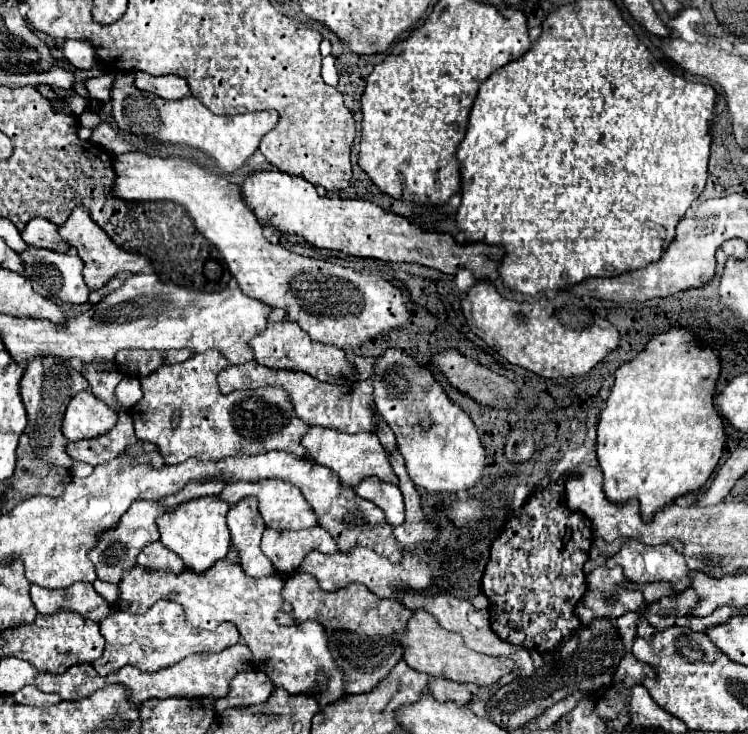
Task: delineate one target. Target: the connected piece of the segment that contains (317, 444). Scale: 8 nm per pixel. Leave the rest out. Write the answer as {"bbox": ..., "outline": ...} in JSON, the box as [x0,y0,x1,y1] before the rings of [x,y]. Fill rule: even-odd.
{"bbox":[301,427,399,487],"outline":[[[309,427],[309,431],[301,437],[301,445],[307,451],[307,459],[315,465],[325,465],[331,471],[335,471],[339,475],[343,487],[355,487],[361,479],[371,477],[371,475],[379,477],[385,483],[389,481],[389,477],[391,477],[389,483],[393,483],[393,485],[399,483],[397,475],[393,473],[393,467],[389,465],[387,451],[383,449],[383,445],[379,443],[375,433],[349,435],[349,433],[341,433],[341,431],[325,429],[325,427]]]}

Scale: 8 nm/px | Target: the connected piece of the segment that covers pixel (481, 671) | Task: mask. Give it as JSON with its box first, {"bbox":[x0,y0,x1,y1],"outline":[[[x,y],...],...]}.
{"bbox":[397,609,513,687],"outline":[[[419,609],[407,621],[407,629],[403,633],[397,633],[397,641],[403,645],[403,649],[405,649],[403,661],[411,669],[427,673],[427,675],[443,675],[443,677],[453,679],[457,683],[475,683],[479,687],[487,687],[487,685],[497,683],[503,675],[507,675],[513,669],[513,663],[509,659],[489,657],[489,655],[469,649],[463,643],[461,635],[443,629],[435,621],[433,615],[419,611]]]}

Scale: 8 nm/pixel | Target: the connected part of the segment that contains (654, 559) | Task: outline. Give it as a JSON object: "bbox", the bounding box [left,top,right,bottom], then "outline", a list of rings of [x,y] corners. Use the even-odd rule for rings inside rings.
{"bbox":[607,543,691,593],"outline":[[[623,543],[623,547],[619,549],[619,553],[615,553],[613,557],[607,559],[607,567],[615,567],[621,565],[625,571],[625,577],[637,585],[645,585],[645,583],[655,583],[655,581],[665,581],[671,585],[671,589],[675,593],[685,591],[691,585],[691,577],[689,577],[689,567],[683,561],[683,555],[679,555],[673,547],[669,545],[641,545],[641,543]]]}

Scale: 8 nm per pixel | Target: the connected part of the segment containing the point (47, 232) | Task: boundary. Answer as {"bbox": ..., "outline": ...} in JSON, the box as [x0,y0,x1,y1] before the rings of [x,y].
{"bbox":[21,217,69,251],"outline":[[[41,217],[29,221],[29,225],[25,225],[25,229],[21,231],[21,237],[27,245],[45,247],[45,249],[53,249],[53,251],[67,251],[69,249],[69,245],[59,237],[57,225],[53,225],[47,219],[41,219]]]}

